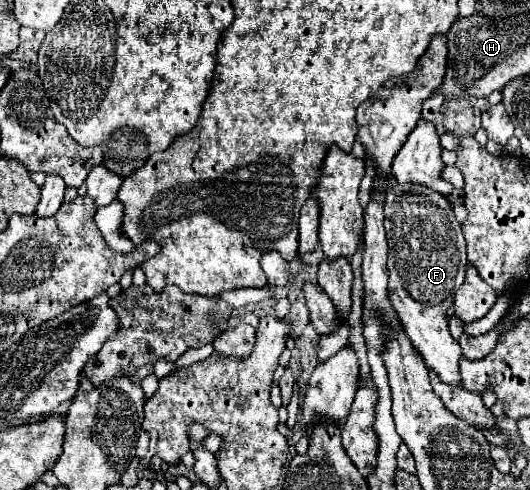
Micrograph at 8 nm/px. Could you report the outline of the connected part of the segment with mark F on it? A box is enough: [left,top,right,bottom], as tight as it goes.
[384,183,466,385]

